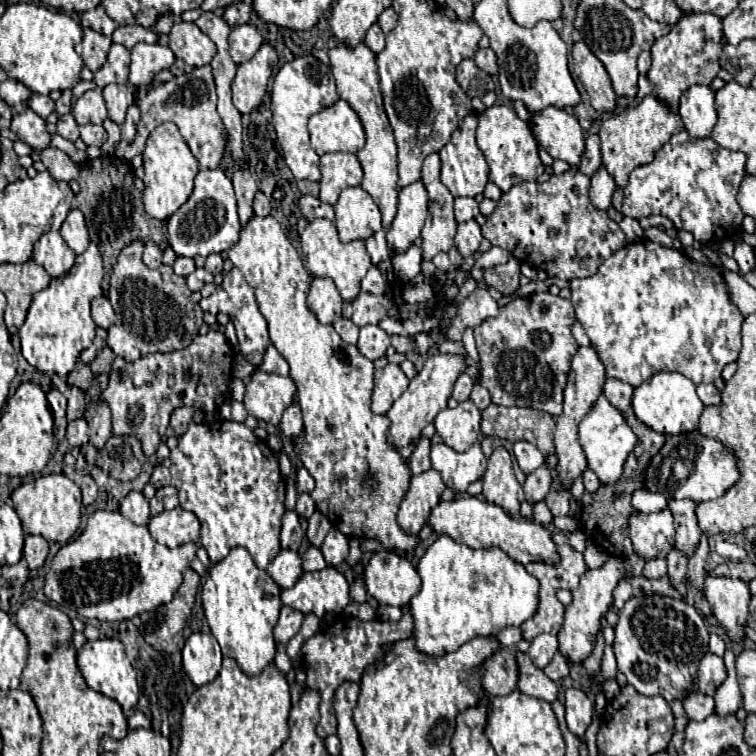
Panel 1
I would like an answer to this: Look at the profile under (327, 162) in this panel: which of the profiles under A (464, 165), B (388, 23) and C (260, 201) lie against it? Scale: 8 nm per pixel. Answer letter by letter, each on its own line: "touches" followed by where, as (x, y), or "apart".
A: apart
B: apart
C: apart

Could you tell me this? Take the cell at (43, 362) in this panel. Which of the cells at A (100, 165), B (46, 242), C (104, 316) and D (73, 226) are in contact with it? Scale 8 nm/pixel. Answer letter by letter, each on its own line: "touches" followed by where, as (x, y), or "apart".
A: touches (102, 264)
B: touches (67, 271)
C: touches (90, 309)
D: touches (84, 250)

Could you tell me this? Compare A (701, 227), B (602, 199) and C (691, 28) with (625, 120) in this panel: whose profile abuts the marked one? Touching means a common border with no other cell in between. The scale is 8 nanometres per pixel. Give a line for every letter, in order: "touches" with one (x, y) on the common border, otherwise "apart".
A: touches (652, 160)
B: touches (609, 174)
C: touches (664, 101)

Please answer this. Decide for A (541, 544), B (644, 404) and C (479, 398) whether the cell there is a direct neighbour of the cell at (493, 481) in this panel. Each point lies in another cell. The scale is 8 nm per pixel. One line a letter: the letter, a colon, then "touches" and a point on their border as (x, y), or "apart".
A: touches (499, 506)
B: apart
C: apart

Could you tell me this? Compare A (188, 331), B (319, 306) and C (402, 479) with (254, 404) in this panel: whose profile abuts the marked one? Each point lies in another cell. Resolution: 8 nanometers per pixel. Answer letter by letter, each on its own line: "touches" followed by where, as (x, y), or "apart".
A: apart
B: apart
C: touches (294, 385)

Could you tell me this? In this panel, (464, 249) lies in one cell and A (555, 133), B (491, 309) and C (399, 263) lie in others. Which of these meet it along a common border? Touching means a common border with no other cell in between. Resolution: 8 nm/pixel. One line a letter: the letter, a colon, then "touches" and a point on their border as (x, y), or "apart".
A: apart
B: apart
C: apart

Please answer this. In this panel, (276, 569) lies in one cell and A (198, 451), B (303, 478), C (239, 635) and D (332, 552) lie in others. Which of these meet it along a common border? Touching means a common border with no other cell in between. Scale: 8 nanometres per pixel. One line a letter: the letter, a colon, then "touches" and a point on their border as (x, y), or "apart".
A: touches (273, 559)
B: apart
C: touches (273, 579)
D: apart

